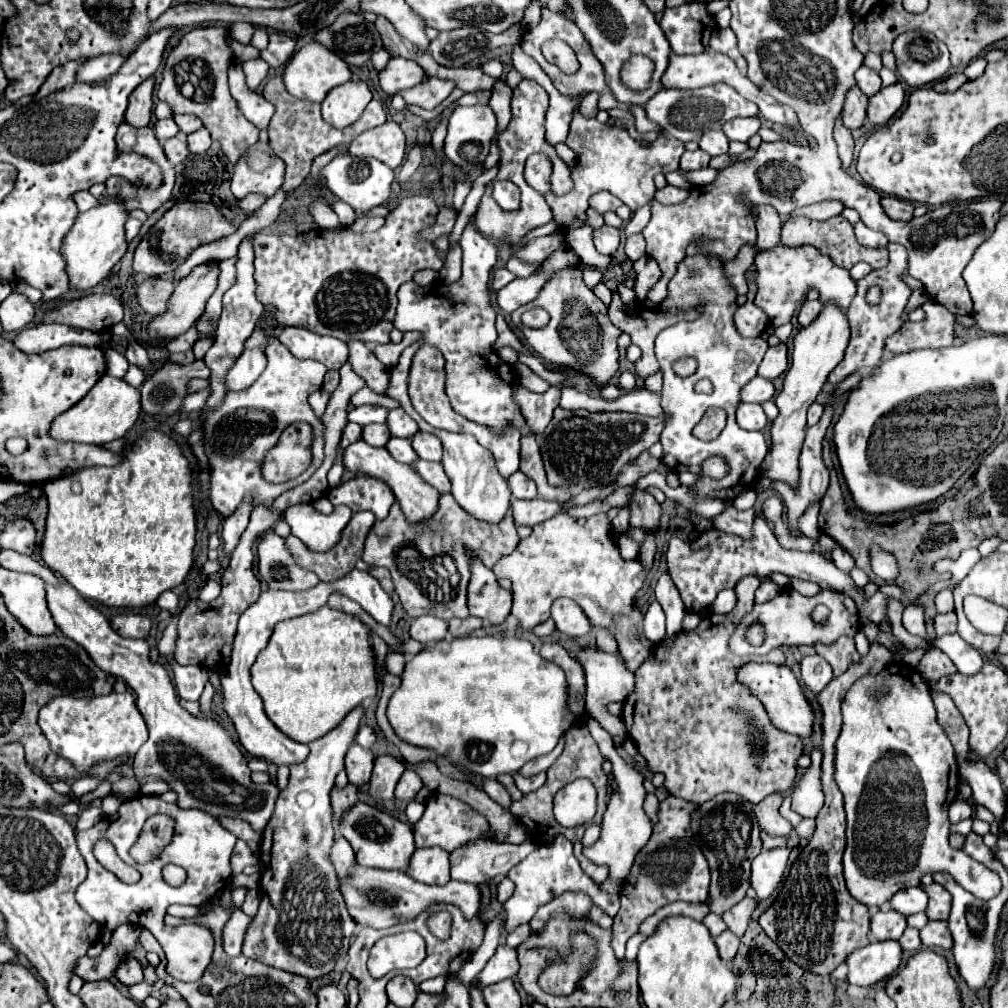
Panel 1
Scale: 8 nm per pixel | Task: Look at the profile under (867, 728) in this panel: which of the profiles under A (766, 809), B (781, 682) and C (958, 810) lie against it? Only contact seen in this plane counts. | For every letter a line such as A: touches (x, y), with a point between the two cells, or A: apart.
A: apart
B: apart
C: touches (948, 810)

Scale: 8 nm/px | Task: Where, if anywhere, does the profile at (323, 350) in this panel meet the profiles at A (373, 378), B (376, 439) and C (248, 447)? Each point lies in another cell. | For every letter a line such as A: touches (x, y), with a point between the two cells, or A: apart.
A: touches (347, 351)
B: apart
C: touches (298, 357)

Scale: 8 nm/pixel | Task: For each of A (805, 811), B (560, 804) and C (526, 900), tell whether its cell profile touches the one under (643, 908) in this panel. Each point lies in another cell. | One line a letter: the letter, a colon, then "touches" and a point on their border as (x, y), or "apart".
A: apart
B: apart
C: touches (620, 905)

